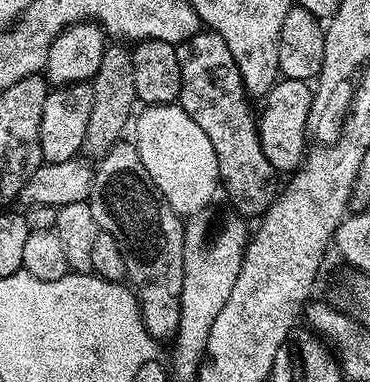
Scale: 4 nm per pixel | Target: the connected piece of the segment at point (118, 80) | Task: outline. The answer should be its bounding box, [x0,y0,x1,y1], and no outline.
[83,44,137,157]

